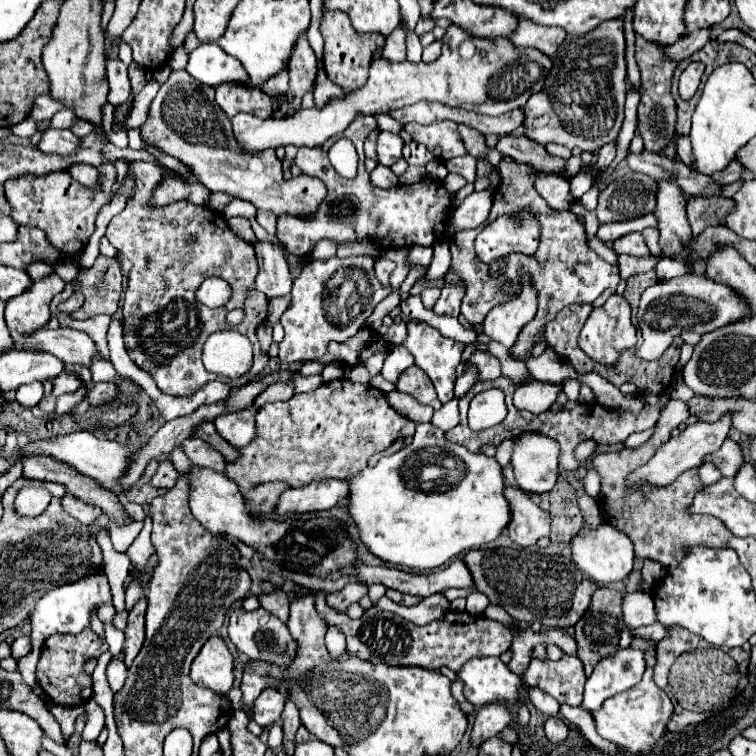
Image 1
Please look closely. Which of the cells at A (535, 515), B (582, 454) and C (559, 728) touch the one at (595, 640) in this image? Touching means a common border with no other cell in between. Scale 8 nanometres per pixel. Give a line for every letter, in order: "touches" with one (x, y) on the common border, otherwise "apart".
A: apart
B: apart
C: apart

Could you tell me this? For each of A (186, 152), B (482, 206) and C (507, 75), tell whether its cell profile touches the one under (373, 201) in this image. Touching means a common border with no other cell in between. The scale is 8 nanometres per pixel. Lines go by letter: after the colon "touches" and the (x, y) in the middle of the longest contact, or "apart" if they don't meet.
A: touches (318, 206)
B: touches (448, 220)
C: touches (317, 146)

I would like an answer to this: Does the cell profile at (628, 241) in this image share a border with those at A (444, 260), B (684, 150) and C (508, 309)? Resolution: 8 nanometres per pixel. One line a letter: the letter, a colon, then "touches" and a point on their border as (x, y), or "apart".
A: apart
B: apart
C: apart

